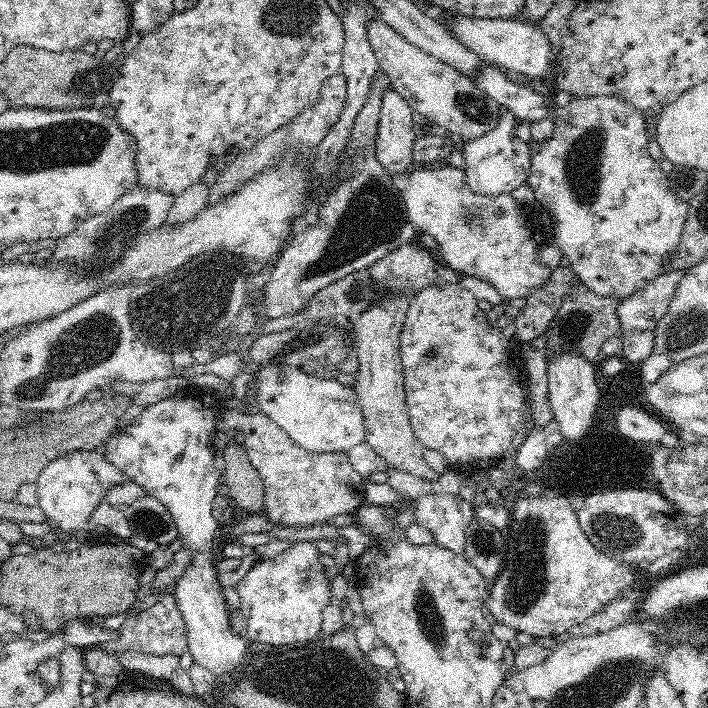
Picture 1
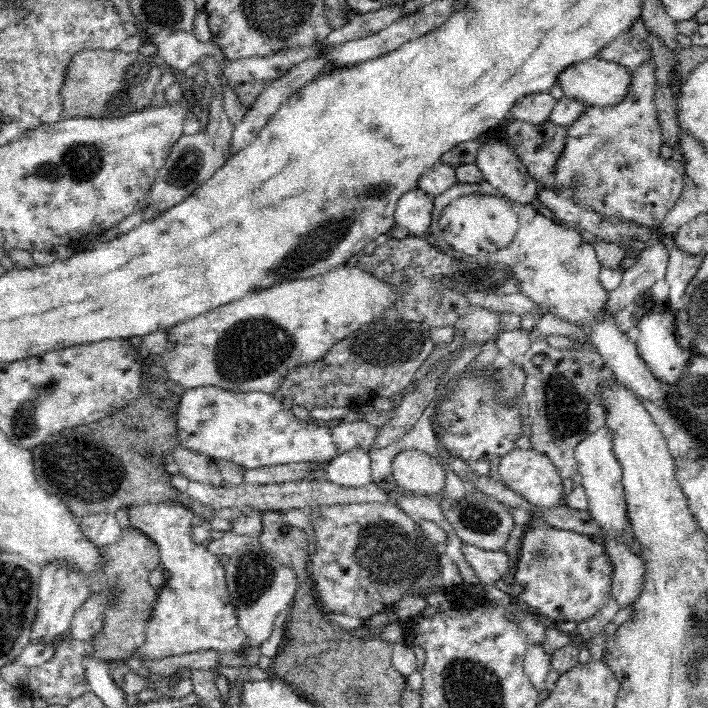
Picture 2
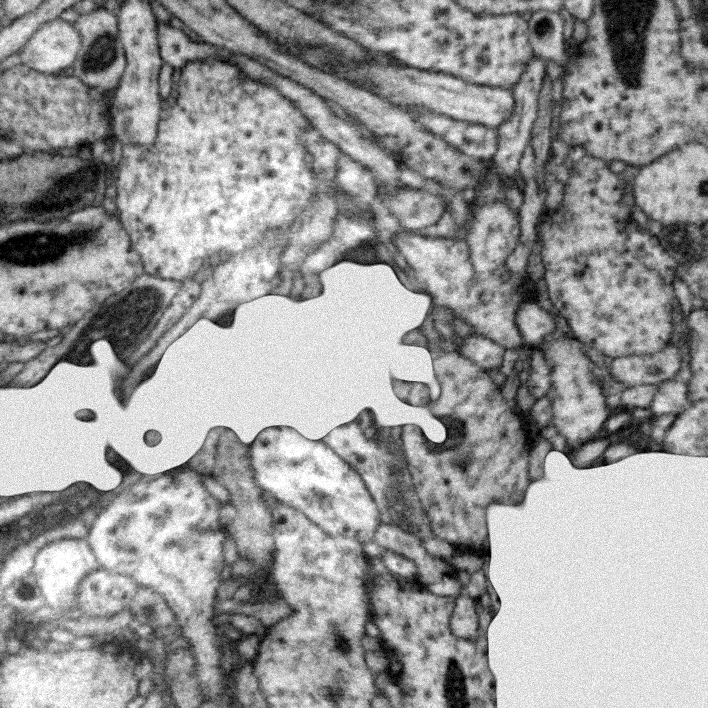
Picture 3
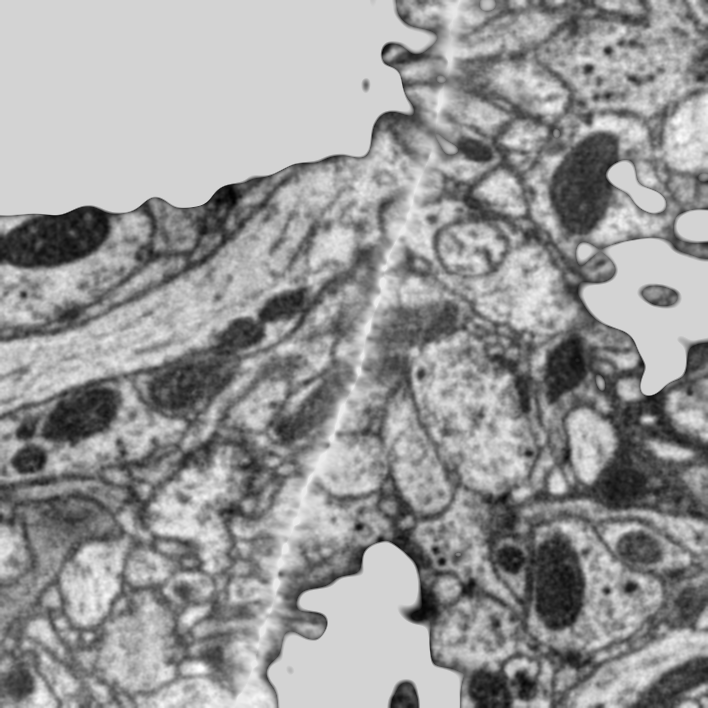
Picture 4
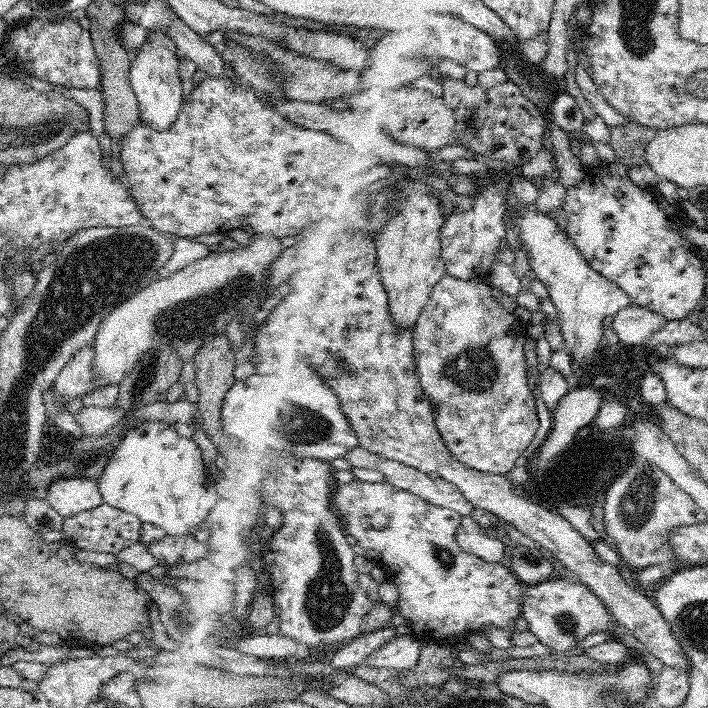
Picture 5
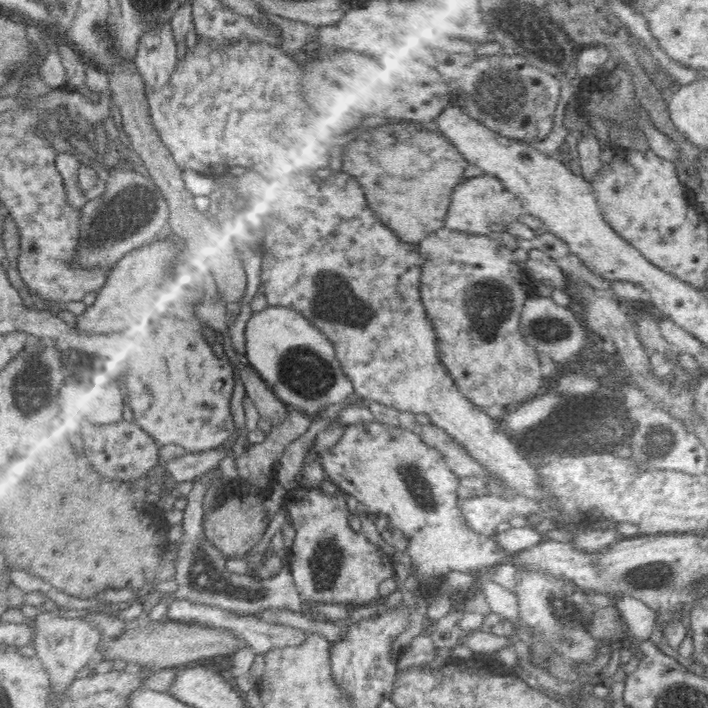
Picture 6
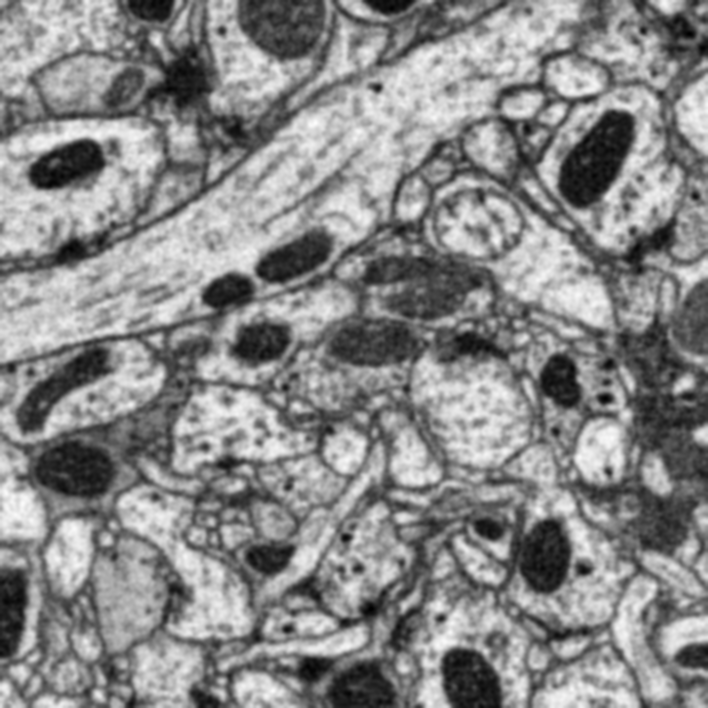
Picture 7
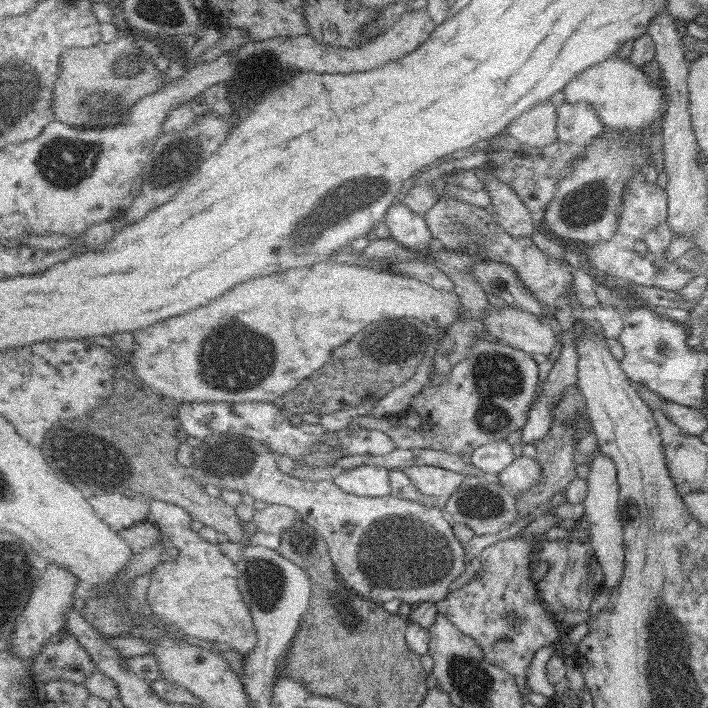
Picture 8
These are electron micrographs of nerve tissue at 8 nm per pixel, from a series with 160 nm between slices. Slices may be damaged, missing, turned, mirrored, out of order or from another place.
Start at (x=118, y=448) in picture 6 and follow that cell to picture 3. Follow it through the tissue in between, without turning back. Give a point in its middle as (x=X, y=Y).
(x=102, y=594)

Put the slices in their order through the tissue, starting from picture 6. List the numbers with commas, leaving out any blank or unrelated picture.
6, 5, 3, 1, 4, 7, 2, 8

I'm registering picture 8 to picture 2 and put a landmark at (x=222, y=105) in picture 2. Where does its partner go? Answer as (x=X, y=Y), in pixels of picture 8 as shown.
(x=217, y=98)

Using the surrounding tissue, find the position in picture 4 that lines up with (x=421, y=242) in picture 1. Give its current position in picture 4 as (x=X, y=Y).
(x=427, y=275)

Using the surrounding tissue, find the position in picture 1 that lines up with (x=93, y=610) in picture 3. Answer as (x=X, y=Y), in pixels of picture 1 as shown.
(x=95, y=511)

